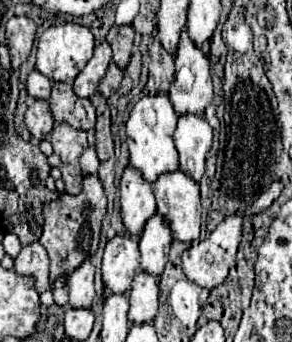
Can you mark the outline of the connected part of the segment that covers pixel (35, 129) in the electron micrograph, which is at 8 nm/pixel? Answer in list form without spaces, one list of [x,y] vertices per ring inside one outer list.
[[[31,101],[27,113],[25,113],[27,129],[33,135],[33,141],[43,141],[51,135],[51,129],[55,127],[55,121],[51,117],[51,109],[47,101]]]

